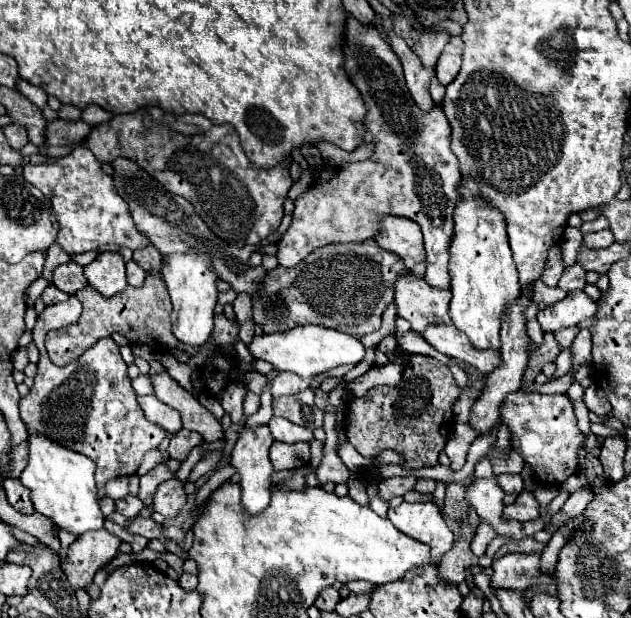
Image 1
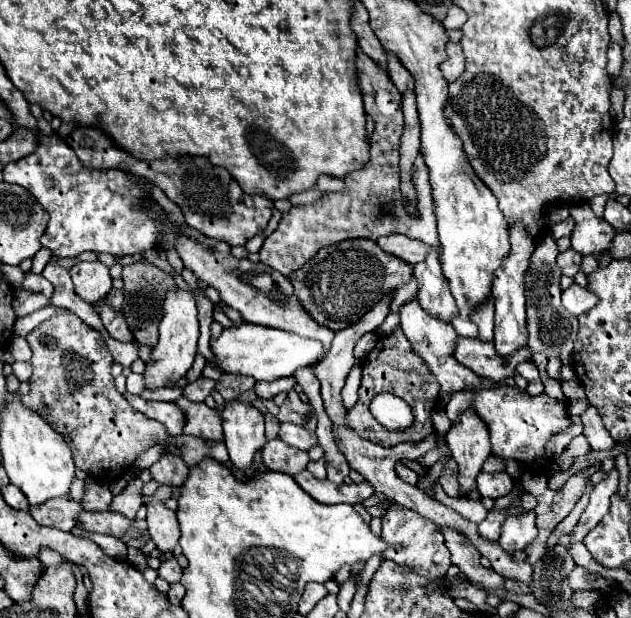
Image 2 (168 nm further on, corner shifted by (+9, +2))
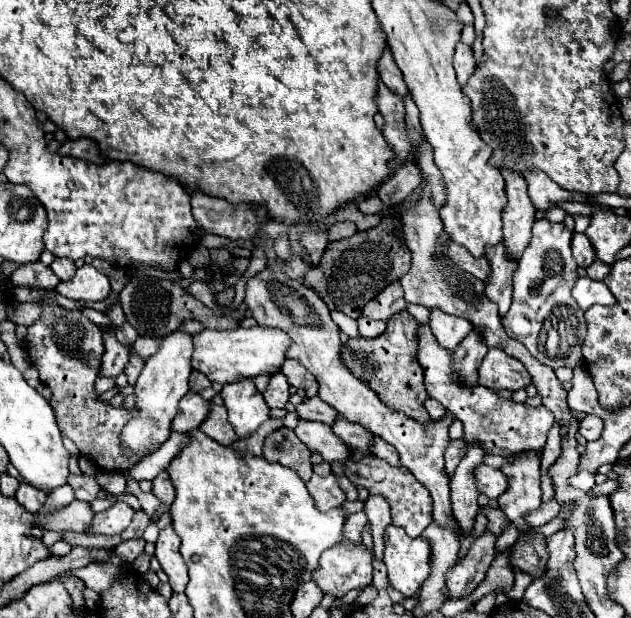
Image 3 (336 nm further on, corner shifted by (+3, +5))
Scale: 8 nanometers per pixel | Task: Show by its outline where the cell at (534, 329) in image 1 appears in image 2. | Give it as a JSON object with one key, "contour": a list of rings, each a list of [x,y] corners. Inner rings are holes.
{"contour":[[[459,337],[455,343],[455,351],[453,357],[469,367],[475,375],[479,377],[489,377],[495,381],[501,381],[505,377],[513,377],[515,375],[515,367],[525,361],[531,355],[529,347],[523,347],[519,351],[515,351],[513,355],[507,357],[497,357],[493,343],[487,341],[479,341],[479,339],[465,339]]]}

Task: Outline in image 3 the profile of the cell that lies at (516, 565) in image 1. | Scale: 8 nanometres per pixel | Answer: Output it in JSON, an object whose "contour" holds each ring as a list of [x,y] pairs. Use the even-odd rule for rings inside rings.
{"contour":[[[521,452],[513,462],[501,466],[509,488],[499,498],[499,508],[519,528],[529,528],[523,516],[541,506],[541,452]]]}

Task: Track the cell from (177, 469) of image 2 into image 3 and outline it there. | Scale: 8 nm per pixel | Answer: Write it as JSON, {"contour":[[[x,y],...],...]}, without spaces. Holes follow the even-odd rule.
{"contour":[[[161,472],[161,474],[153,480],[153,490],[151,490],[151,492],[159,498],[159,502],[161,502],[163,506],[171,506],[173,498],[175,498],[175,488],[173,488],[173,484],[169,482],[169,478],[167,478],[165,472]]]}

